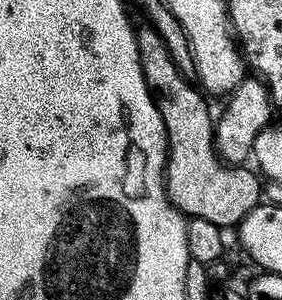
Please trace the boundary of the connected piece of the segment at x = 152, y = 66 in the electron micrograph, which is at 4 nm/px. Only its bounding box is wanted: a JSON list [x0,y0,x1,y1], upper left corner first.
[134,24,264,228]

